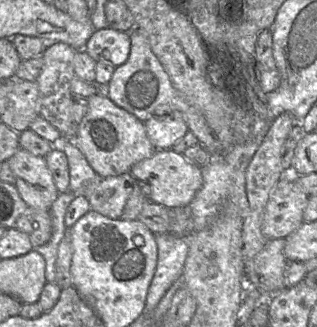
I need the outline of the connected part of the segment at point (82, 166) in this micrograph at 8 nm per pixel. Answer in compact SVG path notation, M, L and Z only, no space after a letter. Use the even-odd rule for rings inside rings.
M61 137L53 144L54 149L63 151L68 158L69 192L74 195L83 194L97 179L102 179L95 173L83 152L75 145L73 140Z

